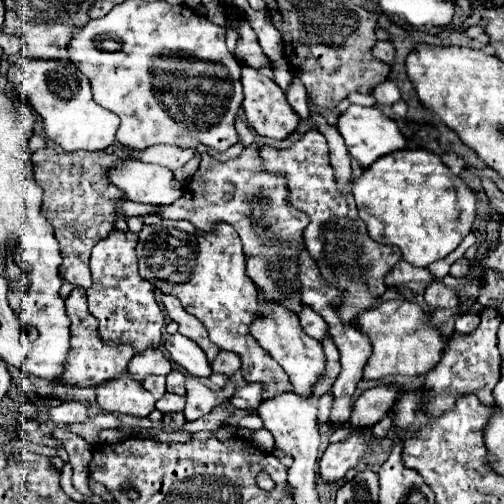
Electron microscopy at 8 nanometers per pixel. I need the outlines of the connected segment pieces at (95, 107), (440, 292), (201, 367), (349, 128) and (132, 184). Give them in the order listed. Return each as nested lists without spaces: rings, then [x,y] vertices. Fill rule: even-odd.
[[[30,60],[14,76],[13,87],[16,89],[19,98],[26,99],[28,103],[32,104],[32,108],[42,116],[48,138],[56,146],[60,146],[64,152],[106,150],[108,146],[112,146],[116,142],[116,130],[120,126],[120,118],[114,112],[108,112],[106,108],[102,108],[100,104],[94,102],[92,90],[90,90],[90,80],[80,70],[76,70],[72,62],[64,62],[64,60]]]
[[[432,282],[432,284],[426,288],[424,300],[426,300],[426,304],[432,306],[432,308],[456,308],[456,306],[460,304],[458,294],[456,294],[452,288],[448,288],[448,286],[440,284],[440,282]]]
[[[168,334],[164,338],[164,348],[166,348],[170,360],[180,364],[182,368],[186,368],[190,376],[208,378],[212,374],[202,348],[194,340],[190,340],[182,334]]]
[[[352,104],[340,116],[338,132],[346,140],[346,146],[348,146],[348,152],[352,154],[352,158],[358,160],[364,168],[370,166],[374,160],[390,154],[390,152],[406,148],[406,138],[404,138],[402,130],[398,128],[398,124],[392,118],[388,118],[386,114],[382,114],[378,108],[366,108],[366,106],[354,106]]]
[[[124,160],[120,168],[108,172],[112,184],[126,192],[126,198],[142,204],[172,204],[186,186],[174,178],[174,174],[156,164],[144,164],[140,160]]]

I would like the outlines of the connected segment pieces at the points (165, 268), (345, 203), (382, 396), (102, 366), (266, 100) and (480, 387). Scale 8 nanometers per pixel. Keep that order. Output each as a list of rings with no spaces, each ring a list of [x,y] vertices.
[[[164,220],[158,226],[144,226],[142,232],[138,234],[138,264],[140,264],[140,276],[160,288],[162,294],[174,294],[184,310],[192,316],[196,316],[208,330],[208,336],[214,344],[218,344],[220,350],[228,350],[240,356],[242,362],[242,376],[246,382],[260,382],[264,386],[262,400],[270,400],[278,394],[292,392],[292,384],[286,376],[286,372],[268,356],[260,344],[256,344],[256,338],[250,334],[250,324],[260,316],[260,298],[254,282],[246,276],[244,268],[244,252],[242,252],[242,242],[236,230],[230,224],[218,224],[214,232],[200,232],[194,228],[190,222],[174,222],[174,220]]]
[[[310,130],[292,148],[260,148],[260,158],[270,174],[284,174],[288,178],[290,204],[310,216],[310,224],[304,230],[306,248],[328,284],[336,284],[336,288],[344,292],[338,314],[344,320],[352,320],[360,310],[368,310],[378,304],[380,296],[386,292],[384,276],[392,264],[400,262],[400,252],[396,252],[396,248],[376,244],[368,236],[364,224],[360,224],[352,190],[340,190],[336,186],[334,170],[328,160],[326,138],[320,132]]]
[[[376,386],[364,390],[354,402],[350,426],[358,430],[358,428],[370,428],[376,422],[380,422],[394,404],[398,390],[400,388],[396,386]]]
[[[74,288],[72,294],[66,298],[66,314],[70,318],[70,352],[64,364],[64,372],[60,374],[58,380],[62,384],[86,388],[86,386],[98,386],[102,382],[120,378],[128,368],[128,362],[132,360],[134,352],[132,348],[108,346],[100,340],[100,336],[96,336],[96,318],[88,312],[84,290]]]
[[[242,64],[242,86],[244,86],[242,106],[246,112],[246,120],[254,128],[254,132],[258,132],[260,136],[274,138],[274,140],[284,140],[298,128],[300,116],[292,110],[292,106],[288,104],[288,100],[284,96],[284,90],[276,82],[272,82],[264,74],[260,74],[260,70],[248,68]]]
[[[484,308],[480,320],[482,322],[478,330],[472,334],[454,332],[450,336],[446,352],[442,354],[442,360],[430,374],[426,374],[428,412],[432,412],[432,416],[440,416],[444,408],[452,408],[456,396],[466,396],[466,394],[476,394],[484,404],[492,406],[492,390],[500,380],[500,352],[498,352],[496,330],[502,322],[502,314],[492,308]]]

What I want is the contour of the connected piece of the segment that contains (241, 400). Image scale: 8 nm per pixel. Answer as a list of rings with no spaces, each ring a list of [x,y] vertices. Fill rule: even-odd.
[[[248,384],[242,388],[236,388],[234,396],[230,398],[230,404],[234,408],[258,408],[260,402],[260,384]]]

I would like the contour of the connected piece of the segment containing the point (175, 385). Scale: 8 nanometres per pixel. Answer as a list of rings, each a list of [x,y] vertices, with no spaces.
[[[170,372],[170,374],[166,376],[166,382],[168,382],[168,392],[184,396],[184,394],[186,394],[184,380],[186,380],[186,376],[184,376],[184,374],[180,374],[180,372]]]

